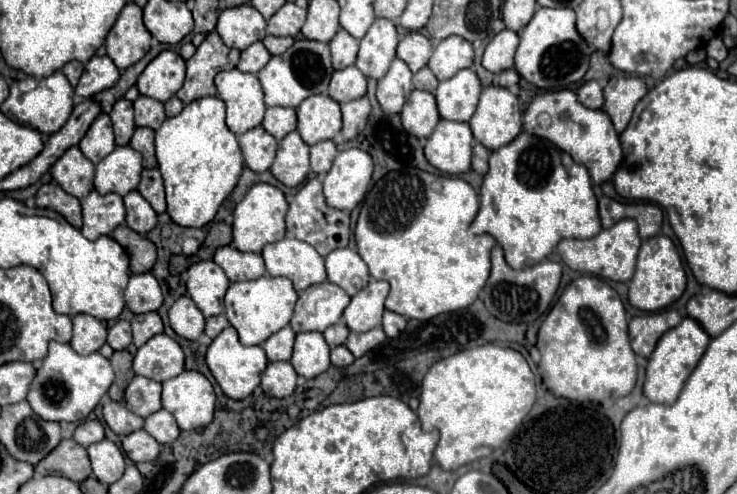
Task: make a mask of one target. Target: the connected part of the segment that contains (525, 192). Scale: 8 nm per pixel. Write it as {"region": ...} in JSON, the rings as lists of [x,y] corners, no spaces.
{"region":[[[522,132],[510,144],[490,154],[490,170],[484,176],[480,190],[480,210],[470,224],[472,234],[490,234],[504,248],[506,262],[514,270],[528,268],[544,260],[554,246],[564,238],[590,238],[602,230],[598,216],[598,200],[592,190],[590,172],[584,164],[576,164],[566,152],[554,146],[550,140],[536,138]]]}

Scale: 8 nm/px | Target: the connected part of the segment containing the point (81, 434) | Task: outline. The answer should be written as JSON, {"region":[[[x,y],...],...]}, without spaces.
{"region":[[[98,420],[82,422],[82,424],[78,424],[78,428],[74,430],[74,440],[86,448],[86,446],[90,446],[90,444],[94,444],[94,442],[104,440],[104,428],[102,428],[102,424],[100,424]]]}

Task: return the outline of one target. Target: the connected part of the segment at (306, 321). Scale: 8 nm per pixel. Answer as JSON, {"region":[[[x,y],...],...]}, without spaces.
{"region":[[[328,280],[310,286],[298,294],[290,326],[294,332],[324,332],[328,326],[336,324],[342,318],[342,312],[348,304],[350,296]]]}

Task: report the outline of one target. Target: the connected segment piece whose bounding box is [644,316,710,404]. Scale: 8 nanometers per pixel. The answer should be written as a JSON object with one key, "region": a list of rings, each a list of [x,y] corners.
{"region":[[[686,316],[676,328],[666,332],[660,338],[652,356],[648,358],[644,396],[656,404],[674,404],[676,398],[680,396],[680,390],[684,388],[688,376],[696,368],[704,350],[708,348],[708,344],[710,344],[710,336],[706,336],[706,330],[696,320],[690,320],[690,316]]]}

